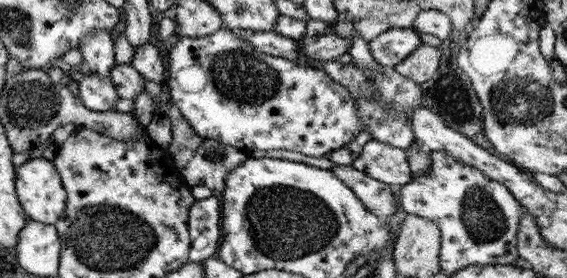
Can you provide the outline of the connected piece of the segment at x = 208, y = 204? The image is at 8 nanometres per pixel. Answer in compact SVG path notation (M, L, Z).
M214 196L194 200L187 211L188 262L203 262L213 256L220 242L220 201Z

